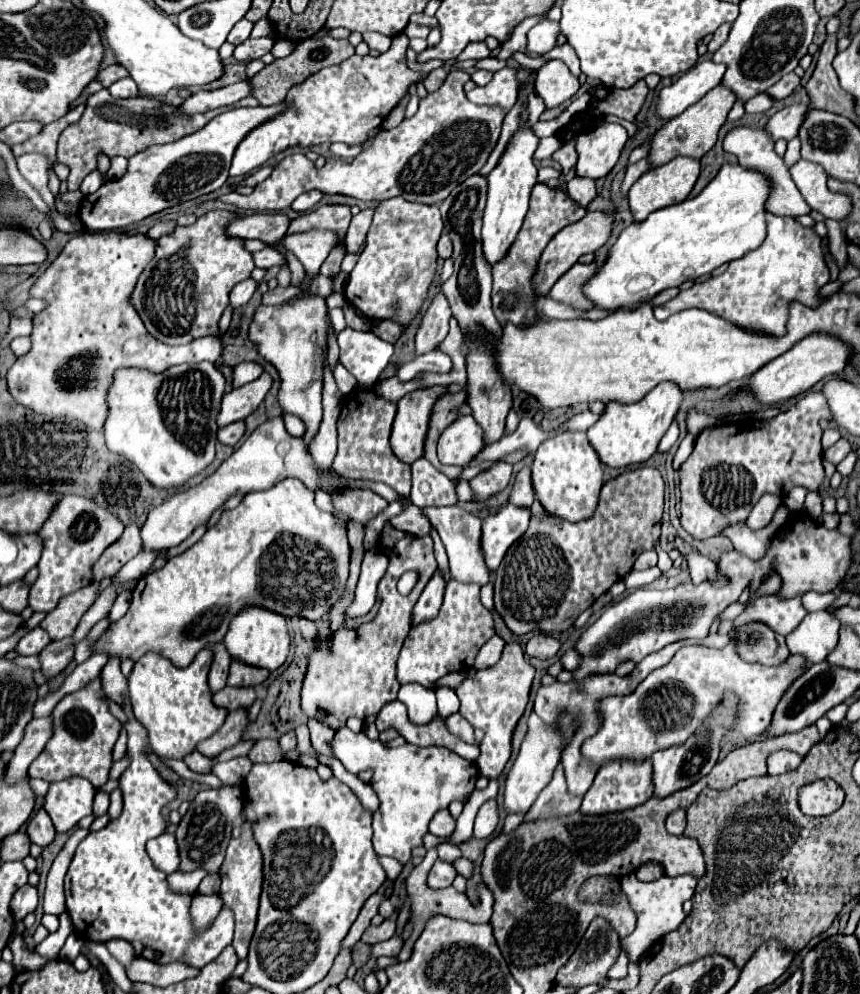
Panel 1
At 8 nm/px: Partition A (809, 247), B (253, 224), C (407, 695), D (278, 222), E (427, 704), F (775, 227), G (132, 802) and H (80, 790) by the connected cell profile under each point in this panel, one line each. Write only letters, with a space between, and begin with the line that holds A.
A F
B D
C E
G
H

